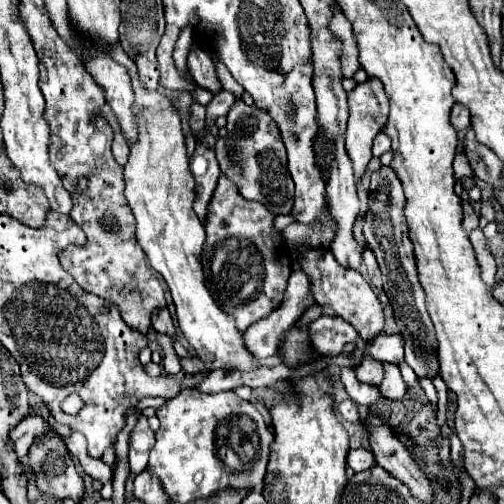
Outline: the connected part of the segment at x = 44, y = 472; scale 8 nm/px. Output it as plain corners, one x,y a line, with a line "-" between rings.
47,435
29,449
29,463
37,475
37,487
47,499
61,501
71,497
81,503
85,493
83,477
77,473
75,463
57,435

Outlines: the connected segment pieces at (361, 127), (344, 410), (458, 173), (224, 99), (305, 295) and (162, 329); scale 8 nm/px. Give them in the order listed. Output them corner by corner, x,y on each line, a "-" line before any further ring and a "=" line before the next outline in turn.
369,77
363,83
357,83
357,87
347,95
349,101
349,123
347,123
347,153
353,161
353,169
355,169
355,177
359,179
365,169
367,163
371,159
371,145
375,135
387,125
389,119
389,101
387,95
383,91
383,83
375,77
=
347,399
347,401
343,401
343,403
339,405
339,413
341,413
341,417
343,417
345,421
349,421
349,423
357,423
357,421
359,421
357,403
351,401
351,399
=
461,149
457,151
457,157
455,157
455,177
473,177
475,179
475,173
=
221,89
221,91
213,97
213,101
207,105
207,127
209,127
217,117
227,115
227,111
229,111
229,107
231,107
233,103
235,103
235,95
229,93
229,91
225,91
225,89
=
293,271
285,289
285,299
277,311
263,317
243,331
243,345
255,359
265,359
277,353
287,329
313,305
309,281
303,271
=
161,307
157,313
153,313
153,319
151,319
151,327
157,331
157,333
167,333
173,341
175,341
175,327
173,327
173,319
167,311
167,307

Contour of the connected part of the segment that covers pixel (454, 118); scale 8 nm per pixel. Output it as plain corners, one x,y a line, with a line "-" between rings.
455,105
451,111
451,123
457,131
467,131
469,129
469,109
463,105

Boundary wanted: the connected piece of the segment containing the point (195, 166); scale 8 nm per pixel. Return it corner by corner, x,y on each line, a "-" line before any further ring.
197,141
195,152
189,157
189,169
195,180
195,191
197,191
193,209
197,217
205,223
207,205
211,201
211,193
215,191
217,179
221,175
219,163
215,159
215,151
209,149
203,141

